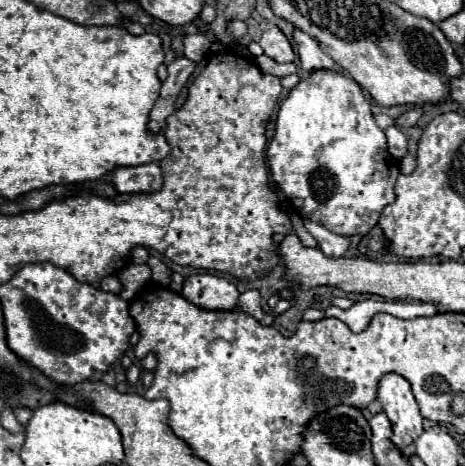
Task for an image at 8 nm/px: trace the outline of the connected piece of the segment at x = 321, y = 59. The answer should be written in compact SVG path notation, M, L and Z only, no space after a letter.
M294 30L294 40L298 44L298 54L300 54L300 62L302 68L306 72L314 72L314 70L340 70L338 64L320 50L318 42L314 38L310 38L306 32L302 30Z

